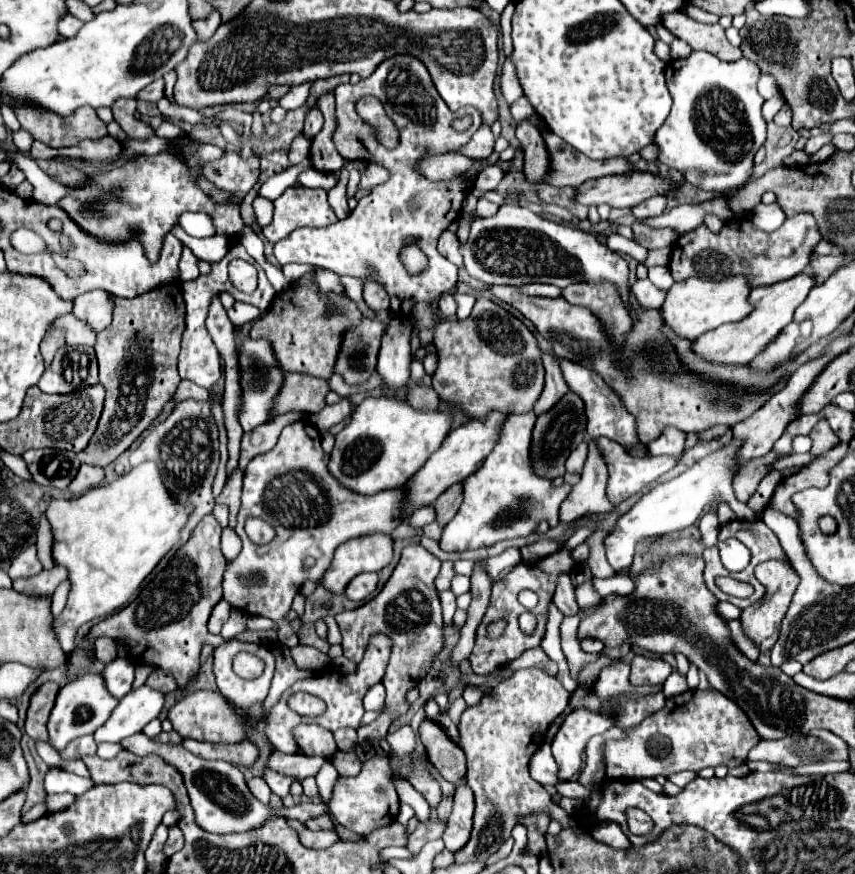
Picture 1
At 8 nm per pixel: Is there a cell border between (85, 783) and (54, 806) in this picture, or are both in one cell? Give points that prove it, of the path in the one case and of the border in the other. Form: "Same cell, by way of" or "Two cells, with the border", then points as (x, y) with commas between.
Two cells, with the border (46, 795), (69, 793), (74, 794), (74, 796)

